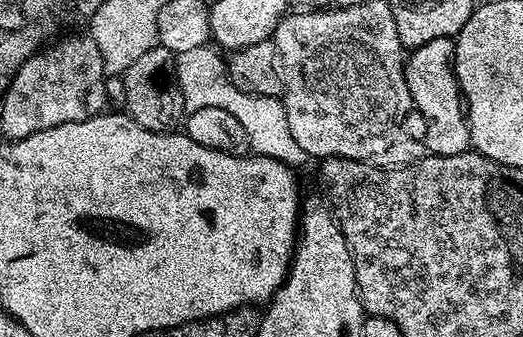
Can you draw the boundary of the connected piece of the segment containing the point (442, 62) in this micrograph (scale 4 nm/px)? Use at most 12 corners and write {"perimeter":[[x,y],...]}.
{"perimeter":[[453,39],[408,52],[405,80],[430,155],[470,150]]}

